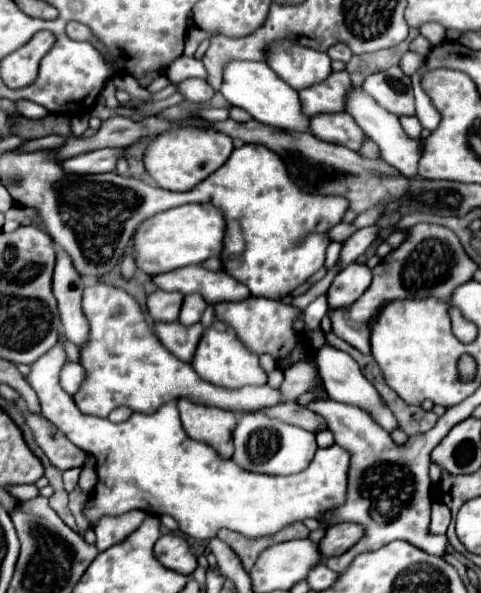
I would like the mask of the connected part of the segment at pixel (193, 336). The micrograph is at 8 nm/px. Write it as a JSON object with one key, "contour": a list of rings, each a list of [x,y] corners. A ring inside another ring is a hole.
{"contour":[[[170,322],[170,324],[156,324],[154,332],[156,332],[158,340],[168,348],[170,354],[174,354],[178,360],[182,360],[186,364],[192,364],[198,342],[204,332],[204,326],[194,324],[194,326],[186,328],[178,322]]]}

